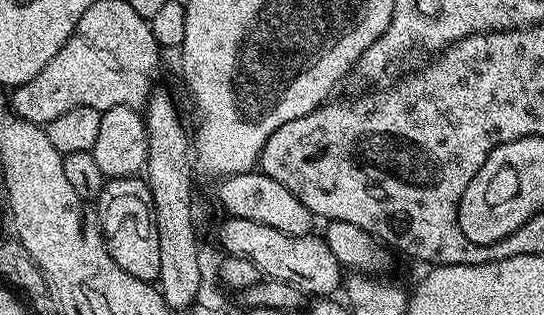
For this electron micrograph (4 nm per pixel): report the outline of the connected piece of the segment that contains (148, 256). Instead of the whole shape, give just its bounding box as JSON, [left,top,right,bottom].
[97,176,161,282]

